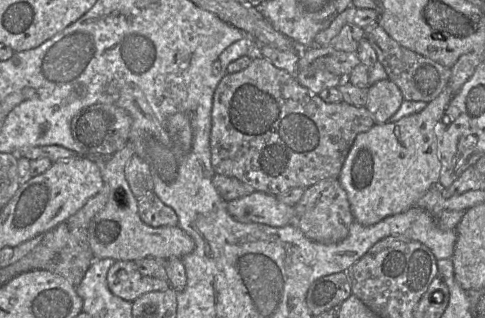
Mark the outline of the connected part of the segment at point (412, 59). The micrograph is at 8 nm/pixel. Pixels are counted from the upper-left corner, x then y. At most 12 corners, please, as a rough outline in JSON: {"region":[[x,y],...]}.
{"region":[[378,23],[365,27],[405,100],[429,103],[450,68],[402,46]]}

